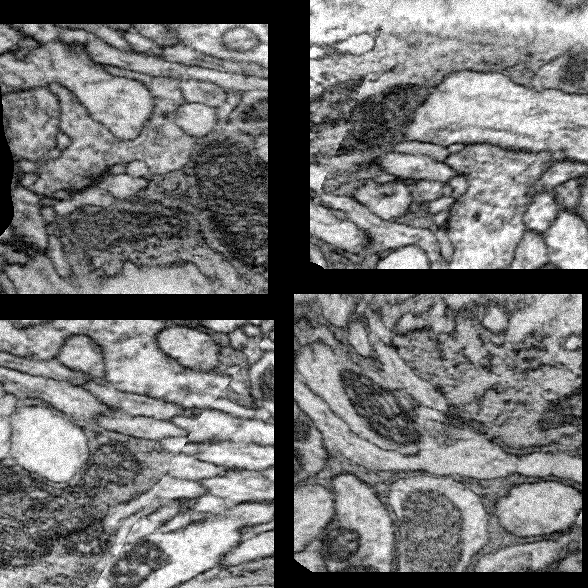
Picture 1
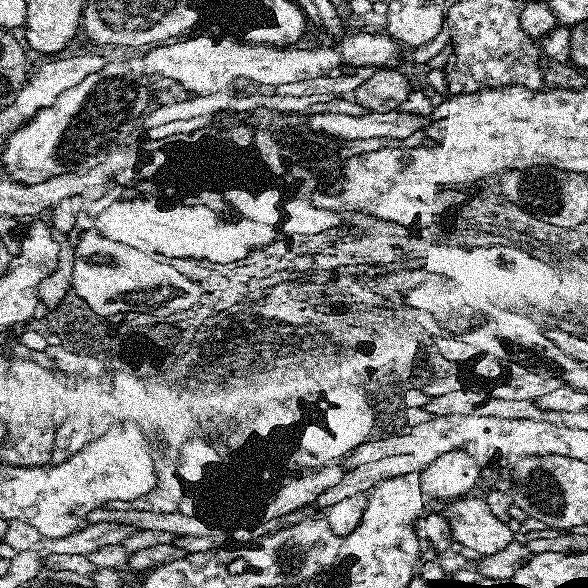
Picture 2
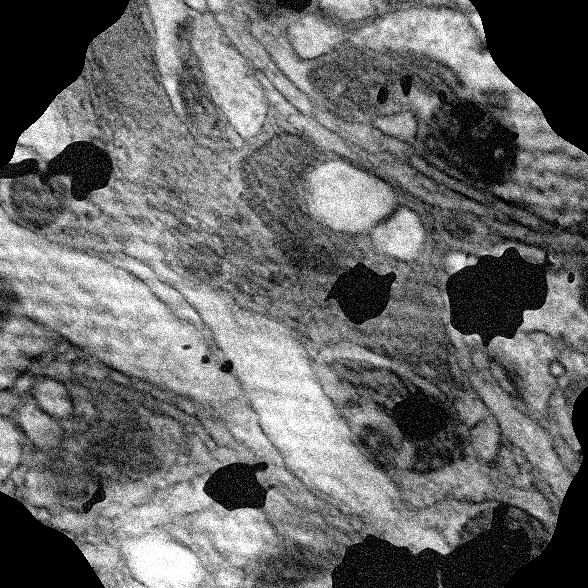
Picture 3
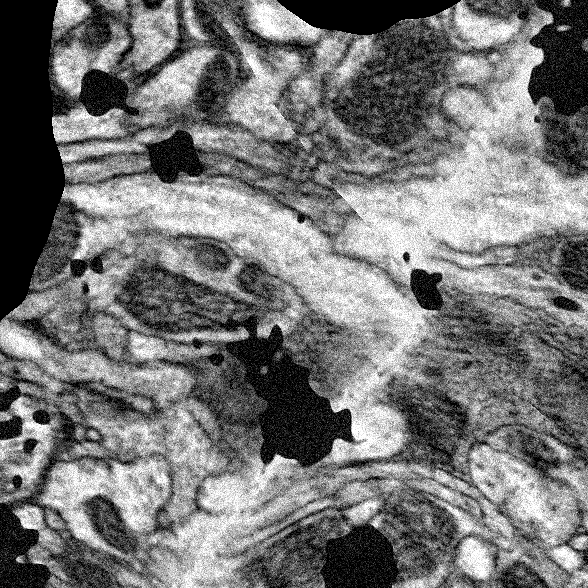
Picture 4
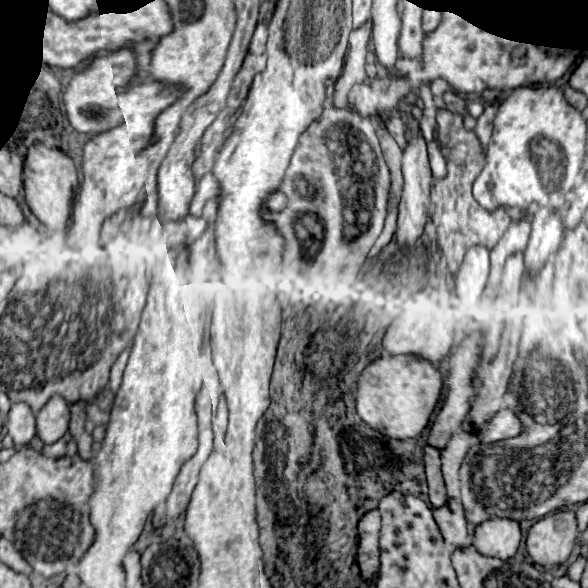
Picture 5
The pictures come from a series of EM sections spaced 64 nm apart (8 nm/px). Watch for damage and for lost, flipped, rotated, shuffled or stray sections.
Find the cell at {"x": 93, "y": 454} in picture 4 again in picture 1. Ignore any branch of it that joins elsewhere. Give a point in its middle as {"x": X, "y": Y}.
{"x": 36, "y": 112}

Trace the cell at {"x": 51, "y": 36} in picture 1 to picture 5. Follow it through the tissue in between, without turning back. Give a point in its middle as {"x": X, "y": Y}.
{"x": 577, "y": 99}

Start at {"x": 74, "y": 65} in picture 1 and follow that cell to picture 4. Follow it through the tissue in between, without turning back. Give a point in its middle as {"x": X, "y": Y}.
{"x": 131, "y": 496}

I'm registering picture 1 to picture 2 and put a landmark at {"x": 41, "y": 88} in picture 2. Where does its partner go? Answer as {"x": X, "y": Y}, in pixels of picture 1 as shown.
{"x": 336, "y": 436}

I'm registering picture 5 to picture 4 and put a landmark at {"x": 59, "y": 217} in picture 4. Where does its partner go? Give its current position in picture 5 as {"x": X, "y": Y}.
{"x": 297, "y": 43}

